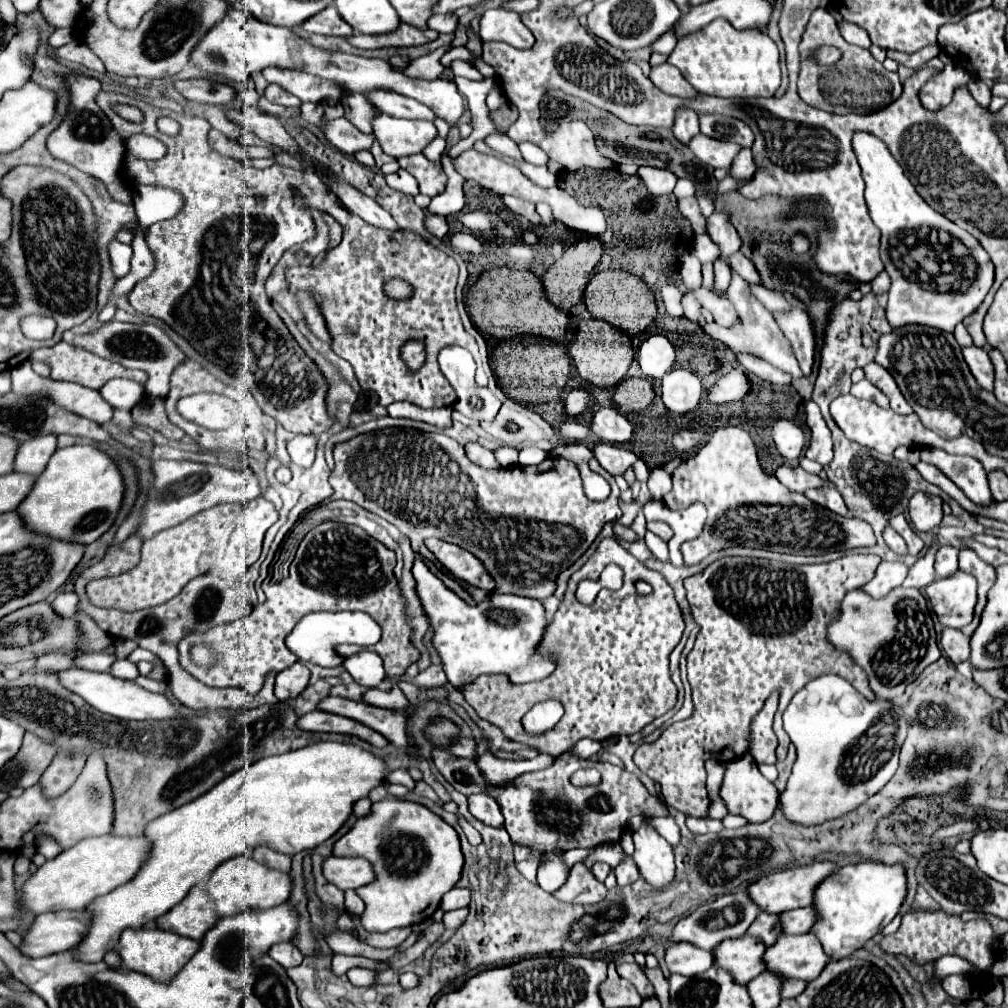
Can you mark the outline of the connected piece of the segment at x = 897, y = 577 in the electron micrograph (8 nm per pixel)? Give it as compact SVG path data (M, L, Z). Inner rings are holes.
M881 562L873 580L867 582L867 586L861 586L861 590L867 592L871 598L883 598L891 592L891 588L901 586L905 576L907 576L907 564L903 564L903 562Z

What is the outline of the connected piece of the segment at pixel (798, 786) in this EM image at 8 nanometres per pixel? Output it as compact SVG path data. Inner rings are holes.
M825 674L807 682L805 688L801 688L793 696L791 704L783 714L783 722L785 732L797 748L797 760L787 782L787 788L781 794L781 810L791 822L819 824L823 820L841 816L843 812L859 806L861 800L867 800L867 796L881 790L893 778L897 770L897 754L903 740L881 740L881 734L865 734L873 724L881 722L881 714L887 710L893 710L891 702L867 700L847 680L835 674ZM885 752L889 754L889 760L881 766L881 754Z

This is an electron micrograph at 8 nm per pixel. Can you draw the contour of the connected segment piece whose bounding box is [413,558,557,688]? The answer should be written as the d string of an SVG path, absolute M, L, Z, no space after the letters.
M419 558L415 560L413 576L417 580L417 594L435 628L433 646L441 654L451 686L467 686L481 674L505 674L511 682L533 682L551 676L557 668L553 656L539 654L547 630L545 608L539 600L513 594L491 594L487 602L467 606L457 594L447 590Z

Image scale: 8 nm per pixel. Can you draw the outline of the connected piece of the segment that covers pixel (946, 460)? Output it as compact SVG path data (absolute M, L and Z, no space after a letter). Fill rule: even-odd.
M925 448L921 450L921 460L937 466L973 504L989 506L995 502L987 484L987 474L983 472L983 466L975 458L951 456L943 454L937 448Z

